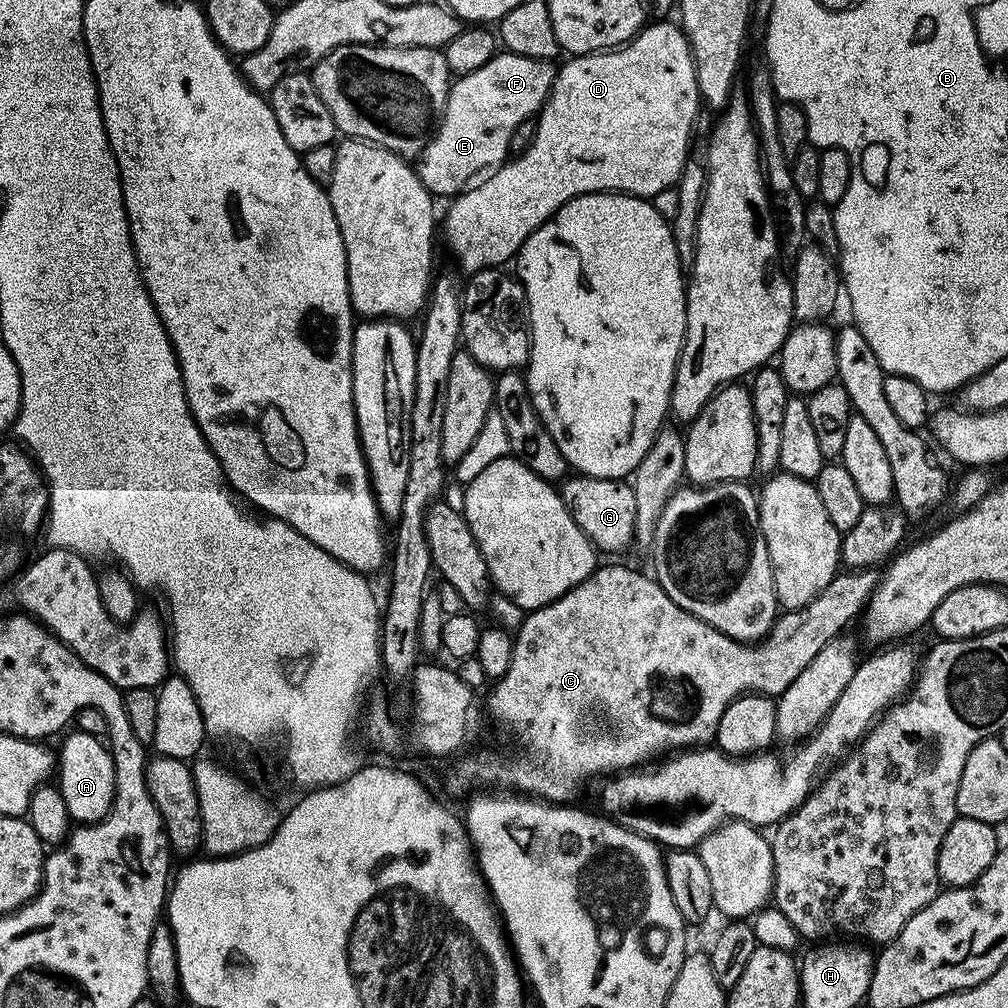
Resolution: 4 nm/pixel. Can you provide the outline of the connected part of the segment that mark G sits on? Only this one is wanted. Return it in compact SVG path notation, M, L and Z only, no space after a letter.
M572 474L564 485L559 485L558 491L574 522L578 522L580 529L601 553L620 552L623 548L633 547L636 538L636 503L631 483L624 480L593 480L590 476Z

